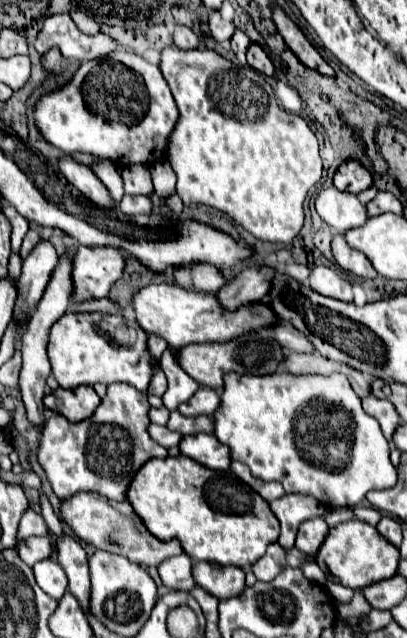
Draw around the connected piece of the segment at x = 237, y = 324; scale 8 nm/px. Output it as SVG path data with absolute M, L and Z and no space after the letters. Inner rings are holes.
M152 284L144 286L138 294L134 294L134 312L136 320L148 334L162 336L172 348L184 348L188 344L202 342L218 342L234 340L246 332L256 332L268 328L266 324L266 308L262 302L244 304L238 312L222 312L218 304L218 294L206 292L186 292L176 284Z

